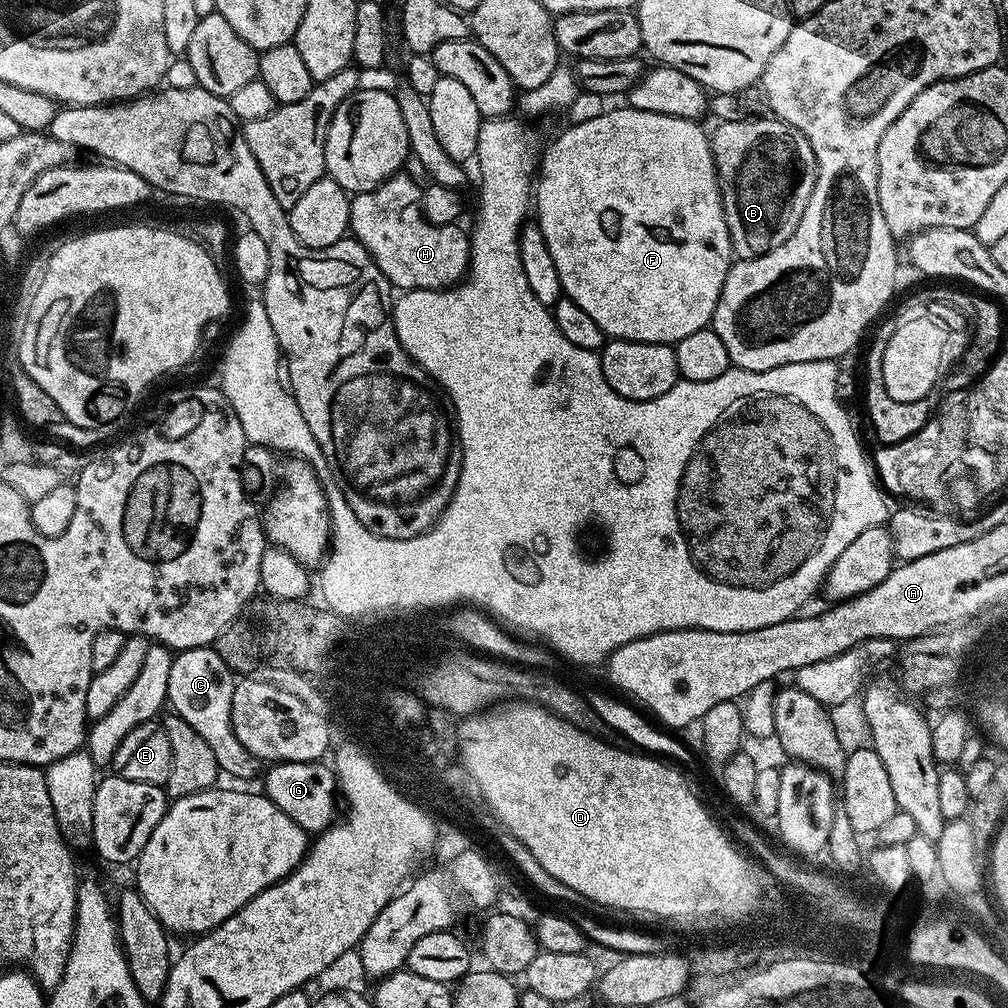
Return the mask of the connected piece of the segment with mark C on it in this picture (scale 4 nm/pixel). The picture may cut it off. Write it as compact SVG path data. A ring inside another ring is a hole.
M215 647L191 648L185 652L176 652L172 657L172 665L170 666L168 704L175 715L190 722L190 726L194 726L194 730L198 734L202 734L206 746L210 746L210 750L214 750L217 769L223 775L225 772L226 775L233 776L236 780L252 780L256 775L256 779L261 775L262 761L254 754L250 754L250 750L246 750L246 746L242 746L242 742L238 742L238 734L234 734L232 707L234 706L234 690L237 683L237 677L232 669L226 666L226 662L218 655Z

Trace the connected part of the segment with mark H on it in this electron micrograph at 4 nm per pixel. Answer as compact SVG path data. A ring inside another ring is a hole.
M405 174L391 176L374 190L357 192L351 197L350 232L360 245L372 256L372 261L378 266L380 273L387 278L389 284L396 290L434 290L435 288L451 288L460 283L468 269L470 258L470 236L467 231L459 228L459 223L432 224L424 216L421 204L422 188Z

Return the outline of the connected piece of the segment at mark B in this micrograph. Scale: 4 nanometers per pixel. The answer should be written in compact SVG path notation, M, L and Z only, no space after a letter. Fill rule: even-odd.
M728 118L710 132L726 226L730 230L733 253L742 260L752 260L782 246L782 242L798 230L798 222L802 222L802 214L806 214L806 202L810 202L816 181L816 159L810 142L806 142L798 130L783 124L781 120L756 119L760 118Z

